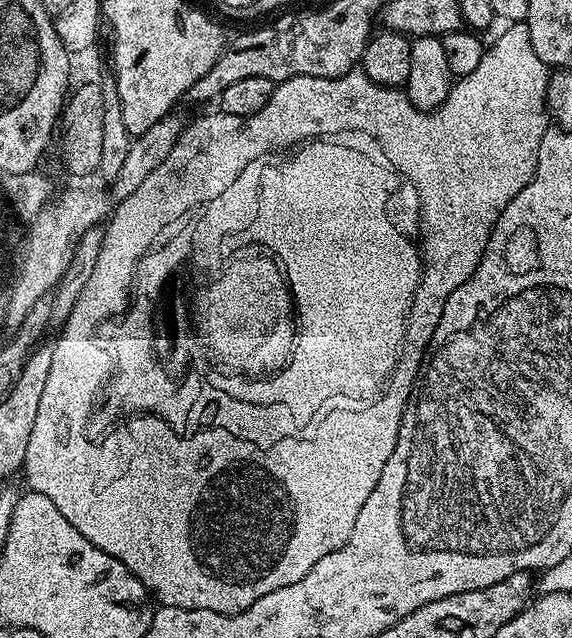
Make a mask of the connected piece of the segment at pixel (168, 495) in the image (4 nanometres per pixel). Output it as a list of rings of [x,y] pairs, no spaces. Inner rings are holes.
[[[521,22],[521,23],[507,23],[507,24],[506,24],[506,25],[505,25],[505,27],[504,27],[504,28],[506,28],[506,29],[504,29],[504,30],[503,30],[503,32],[502,32],[502,33],[500,33],[500,34],[499,34],[499,36],[498,36],[498,37],[496,37],[496,38],[495,38],[495,40],[494,40],[494,41],[492,41],[492,42],[491,42],[491,44],[490,44],[490,41],[489,41],[489,44],[488,44],[488,47],[487,47],[487,48],[486,48],[486,49],[485,49],[485,51],[483,51],[483,53],[482,53],[482,57],[481,57],[481,58],[480,58],[480,63],[478,63],[478,64],[477,64],[477,65],[476,65],[476,70],[472,70],[472,74],[468,74],[468,75],[467,75],[467,76],[459,76],[459,77],[457,77],[457,79],[455,79],[455,80],[454,80],[454,81],[453,81],[453,83],[451,83],[451,86],[450,86],[450,92],[449,92],[449,93],[448,93],[448,94],[447,94],[447,96],[446,96],[446,97],[445,97],[445,98],[444,98],[444,102],[443,102],[443,103],[442,103],[442,104],[441,104],[441,106],[439,106],[439,108],[432,108],[432,109],[429,109],[429,110],[423,110],[423,109],[420,109],[420,108],[418,108],[418,107],[416,107],[416,106],[415,106],[415,104],[414,104],[414,103],[413,103],[413,102],[411,102],[411,101],[410,101],[410,100],[409,100],[409,99],[408,99],[408,97],[406,97],[406,93],[405,93],[405,91],[402,91],[402,90],[399,90],[399,89],[397,89],[397,88],[385,88],[385,87],[384,87],[384,86],[380,86],[380,85],[379,85],[379,84],[374,84],[374,83],[372,83],[372,82],[371,82],[371,81],[370,81],[370,79],[368,79],[368,77],[366,77],[366,76],[365,76],[365,74],[364,74],[364,73],[363,73],[363,72],[362,72],[362,71],[360,71],[360,70],[355,70],[355,71],[353,71],[353,72],[346,72],[346,73],[345,73],[345,74],[344,74],[344,75],[342,75],[342,76],[337,76],[337,77],[336,77],[336,78],[312,78],[312,77],[311,77],[311,76],[297,76],[297,77],[296,77],[296,78],[292,78],[292,79],[291,79],[291,80],[283,80],[283,81],[281,81],[281,83],[279,83],[279,84],[278,84],[278,85],[277,85],[277,87],[275,87],[275,90],[274,90],[274,93],[273,93],[273,94],[272,94],[272,98],[268,98],[268,106],[264,106],[264,110],[260,110],[260,111],[259,111],[259,112],[257,112],[257,113],[256,113],[256,114],[252,114],[252,115],[251,115],[251,116],[233,116],[233,115],[232,115],[232,114],[224,114],[224,113],[223,113],[223,112],[220,112],[220,111],[217,111],[217,110],[214,110],[214,111],[211,111],[211,112],[212,112],[212,114],[211,114],[211,116],[202,116],[202,117],[200,117],[200,118],[199,118],[199,120],[194,120],[194,121],[192,121],[192,122],[191,122],[191,124],[190,124],[190,122],[189,122],[189,123],[187,123],[187,124],[186,124],[186,125],[185,125],[185,127],[183,127],[183,129],[182,129],[182,132],[181,132],[181,133],[179,133],[179,135],[178,135],[178,141],[177,141],[177,142],[176,142],[176,144],[175,144],[175,146],[173,146],[173,147],[172,147],[172,150],[170,150],[170,151],[169,151],[169,153],[168,153],[168,158],[166,158],[166,159],[164,159],[164,162],[162,162],[162,163],[161,163],[161,164],[160,164],[160,166],[157,166],[157,168],[156,168],[156,169],[153,169],[153,170],[152,170],[152,172],[151,172],[151,174],[150,174],[150,175],[148,175],[148,178],[146,178],[146,179],[145,179],[145,180],[144,180],[144,182],[142,182],[142,183],[141,183],[141,185],[140,185],[140,186],[139,186],[139,187],[137,187],[137,189],[136,189],[136,190],[135,190],[135,191],[133,191],[133,193],[132,193],[132,194],[131,194],[131,195],[129,195],[129,196],[128,196],[128,198],[124,198],[124,200],[123,200],[123,201],[122,201],[122,202],[120,202],[120,203],[119,203],[119,204],[118,204],[118,206],[117,206],[117,207],[115,207],[115,208],[114,208],[114,209],[113,209],[113,211],[111,211],[111,212],[110,212],[110,214],[111,214],[111,216],[110,216],[110,225],[108,225],[108,226],[107,226],[107,225],[105,225],[105,228],[104,228],[104,242],[103,242],[103,243],[102,243],[102,245],[101,245],[101,246],[100,246],[100,258],[96,258],[96,267],[95,267],[95,268],[93,268],[93,270],[92,270],[92,274],[91,274],[91,276],[89,276],[89,277],[88,277],[88,286],[84,286],[84,290],[83,290],[83,292],[82,292],[82,293],[81,293],[81,294],[80,294],[80,298],[76,298],[76,306],[74,306],[74,307],[73,307],[73,308],[72,308],[72,314],[68,314],[68,318],[67,318],[67,319],[66,319],[66,323],[65,323],[65,324],[63,324],[63,325],[61,325],[61,328],[60,328],[60,331],[59,331],[59,332],[62,332],[62,333],[60,333],[60,334],[59,334],[59,336],[58,336],[58,340],[57,340],[57,339],[55,339],[55,340],[54,340],[54,341],[53,341],[53,345],[54,345],[54,350],[53,350],[53,352],[52,352],[52,367],[51,367],[51,368],[50,368],[50,371],[49,371],[49,373],[48,373],[48,378],[47,378],[47,379],[46,379],[46,383],[45,383],[45,385],[44,385],[44,391],[43,391],[43,394],[42,394],[42,397],[41,397],[41,398],[40,398],[40,407],[39,407],[39,410],[38,410],[38,413],[36,413],[36,422],[35,422],[35,424],[33,424],[33,425],[32,425],[32,435],[30,435],[30,437],[28,437],[28,454],[27,454],[27,455],[26,455],[26,462],[25,462],[25,465],[24,465],[24,473],[25,473],[25,472],[26,472],[26,480],[27,480],[27,482],[28,482],[28,483],[30,483],[30,484],[27,484],[27,485],[28,485],[28,488],[29,488],[29,491],[31,491],[31,492],[39,492],[39,493],[40,493],[40,494],[44,494],[44,498],[49,498],[49,499],[50,499],[50,501],[52,501],[52,502],[53,502],[53,504],[54,504],[54,505],[56,505],[56,510],[60,510],[60,514],[64,514],[64,518],[68,518],[68,522],[72,522],[72,526],[76,526],[76,530],[80,530],[80,534],[84,534],[84,538],[88,538],[88,542],[92,542],[92,543],[93,543],[93,544],[95,544],[95,546],[96,546],[96,547],[97,547],[97,548],[99,548],[99,549],[100,549],[100,550],[104,550],[104,554],[108,554],[108,555],[109,555],[109,556],[117,556],[117,557],[118,557],[118,560],[119,560],[119,561],[120,561],[120,562],[124,562],[124,563],[125,563],[125,564],[126,564],[126,565],[127,565],[127,566],[128,566],[128,570],[129,570],[129,571],[130,571],[130,572],[134,572],[134,573],[135,573],[135,574],[136,574],[136,578],[137,578],[137,579],[138,579],[138,580],[140,580],[140,581],[142,581],[142,585],[143,585],[143,586],[144,586],[144,587],[145,587],[145,588],[147,588],[147,589],[149,589],[149,590],[148,590],[148,591],[149,591],[149,593],[150,593],[150,595],[151,595],[151,597],[154,597],[154,598],[156,598],[156,597],[158,597],[158,596],[157,596],[157,595],[158,595],[158,594],[160,594],[160,595],[162,595],[162,596],[166,596],[166,598],[164,598],[164,600],[165,600],[165,603],[166,603],[166,604],[177,604],[177,605],[179,605],[179,606],[181,606],[181,607],[183,607],[183,608],[195,608],[195,609],[196,609],[196,610],[212,610],[212,611],[213,611],[213,612],[224,612],[224,613],[227,613],[227,614],[233,614],[233,613],[236,613],[236,612],[243,612],[243,610],[244,610],[244,609],[245,609],[245,608],[247,608],[247,607],[248,607],[248,606],[252,606],[252,602],[253,602],[253,601],[254,601],[254,600],[255,600],[255,599],[256,599],[256,598],[264,598],[264,594],[272,594],[272,590],[280,590],[280,586],[292,586],[292,582],[300,582],[300,578],[304,578],[304,574],[308,574],[308,570],[312,570],[312,566],[316,566],[316,562],[320,562],[320,558],[324,558],[324,554],[332,554],[332,550],[340,550],[340,546],[344,546],[344,542],[348,542],[348,534],[352,534],[352,526],[356,526],[356,518],[357,518],[357,516],[358,516],[358,515],[359,515],[359,514],[360,514],[360,506],[364,506],[364,502],[368,502],[368,494],[372,494],[372,490],[376,490],[376,489],[377,489],[377,488],[379,488],[379,487],[380,487],[380,474],[384,474],[384,466],[385,466],[385,465],[386,465],[386,463],[387,463],[387,462],[388,462],[388,458],[392,458],[392,450],[396,450],[396,438],[397,438],[397,437],[398,437],[398,435],[399,435],[399,434],[400,434],[400,422],[401,422],[401,421],[402,421],[402,419],[403,419],[403,418],[404,418],[404,410],[405,410],[405,409],[406,409],[406,400],[407,400],[407,399],[408,399],[408,398],[409,398],[409,396],[410,396],[410,392],[411,392],[411,390],[412,390],[412,389],[413,389],[413,388],[414,388],[414,380],[415,380],[415,379],[416,379],[416,378],[417,378],[417,376],[418,376],[418,367],[420,367],[420,366],[421,366],[421,365],[422,365],[422,360],[423,360],[423,358],[425,358],[425,356],[426,356],[426,348],[427,348],[427,346],[428,346],[428,345],[429,345],[429,344],[430,344],[430,343],[431,343],[431,342],[432,342],[432,334],[436,334],[436,326],[440,326],[440,318],[441,318],[441,317],[442,317],[442,315],[443,315],[443,314],[444,314],[444,302],[448,302],[448,294],[452,294],[452,290],[456,290],[456,286],[464,286],[464,282],[468,282],[468,278],[472,278],[472,274],[473,274],[473,273],[474,273],[474,271],[475,271],[475,270],[476,270],[476,266],[477,266],[477,265],[478,265],[478,263],[479,263],[479,262],[480,262],[480,258],[481,258],[481,257],[482,257],[482,255],[483,255],[483,254],[484,254],[484,250],[485,250],[485,249],[486,249],[486,247],[487,247],[487,246],[488,246],[488,242],[489,242],[489,241],[490,241],[490,235],[491,235],[491,234],[492,234],[492,230],[493,230],[493,229],[494,229],[494,227],[495,227],[495,226],[496,226],[496,222],[497,222],[497,221],[498,221],[498,219],[499,219],[499,218],[500,218],[500,214],[501,214],[501,213],[502,213],[502,211],[504,211],[504,209],[505,209],[505,208],[506,208],[506,207],[507,207],[507,206],[508,206],[508,202],[512,202],[512,198],[516,198],[516,194],[520,194],[520,190],[524,190],[524,186],[528,186],[528,182],[529,182],[529,181],[530,181],[530,180],[531,180],[531,178],[532,178],[532,177],[534,177],[534,171],[535,171],[535,170],[536,170],[536,158],[537,158],[537,157],[538,157],[538,151],[539,151],[539,150],[540,150],[540,142],[541,142],[541,141],[542,141],[542,139],[543,139],[543,138],[544,138],[544,134],[545,134],[545,133],[546,133],[546,132],[547,132],[547,130],[548,130],[548,88],[547,88],[547,85],[549,85],[549,83],[550,83],[550,77],[551,77],[551,75],[552,75],[552,72],[551,72],[551,69],[550,69],[550,68],[549,68],[549,67],[548,67],[548,66],[547,66],[547,64],[545,64],[545,63],[544,63],[544,62],[540,62],[540,58],[536,58],[536,50],[532,50],[532,38],[531,38],[531,37],[530,37],[530,35],[529,35],[529,34],[528,34],[528,26],[527,26],[527,25],[526,25],[526,24],[525,24],[525,23],[524,23],[524,22]],[[430,208],[434,208],[434,220],[435,220],[435,222],[436,222],[436,223],[438,223],[438,225],[436,225],[436,226],[435,226],[435,228],[434,228],[434,233],[432,233],[432,234],[431,234],[431,236],[430,236]],[[250,260],[266,260],[266,264],[270,264],[270,268],[274,268],[274,272],[278,272],[278,280],[286,280],[286,284],[287,284],[287,286],[288,286],[288,287],[290,287],[290,293],[289,293],[289,294],[287,294],[287,296],[206,296],[206,292],[210,292],[210,288],[214,288],[214,284],[218,284],[218,280],[222,280],[222,276],[226,276],[226,272],[230,272],[230,271],[232,271],[232,270],[233,270],[233,269],[234,269],[234,268],[238,268],[238,264],[250,264]],[[130,424],[138,424],[138,428],[134,428],[134,436],[130,436],[130,444],[122,444],[122,432],[130,432]],[[106,440],[118,440],[118,444],[114,444],[114,448],[110,448],[110,444],[106,444]]]

